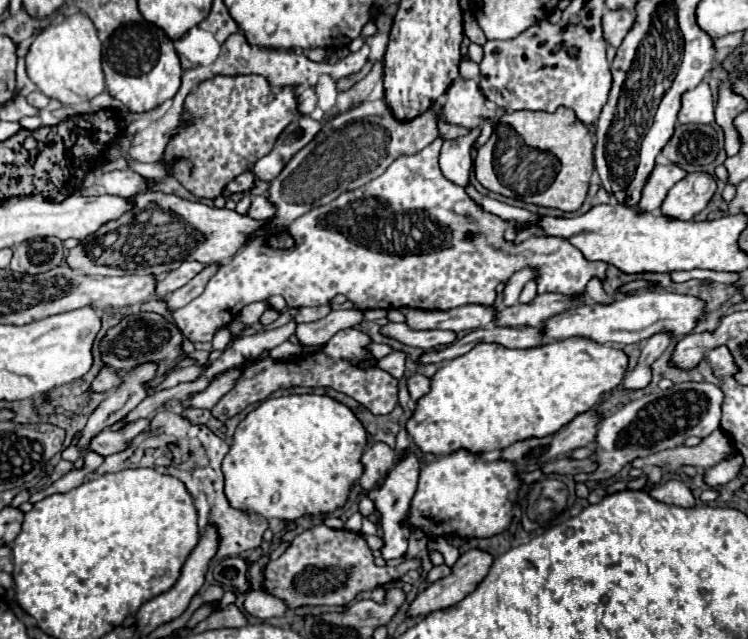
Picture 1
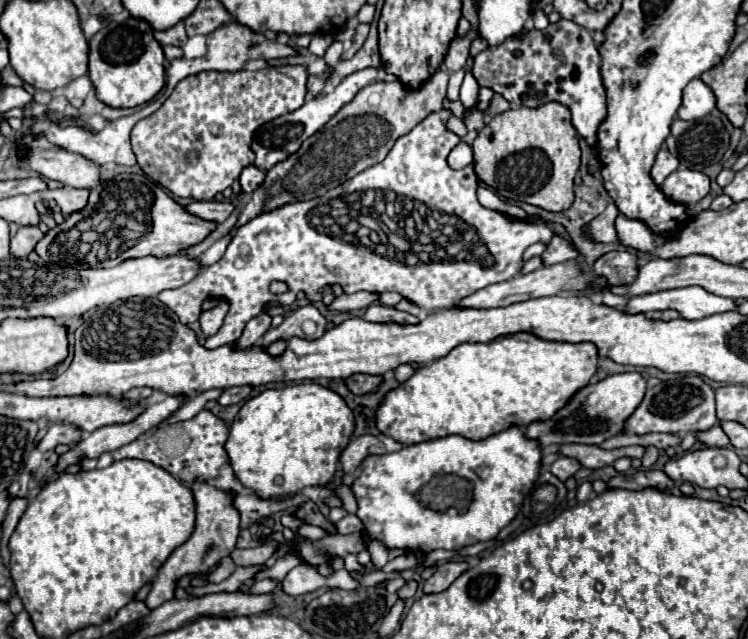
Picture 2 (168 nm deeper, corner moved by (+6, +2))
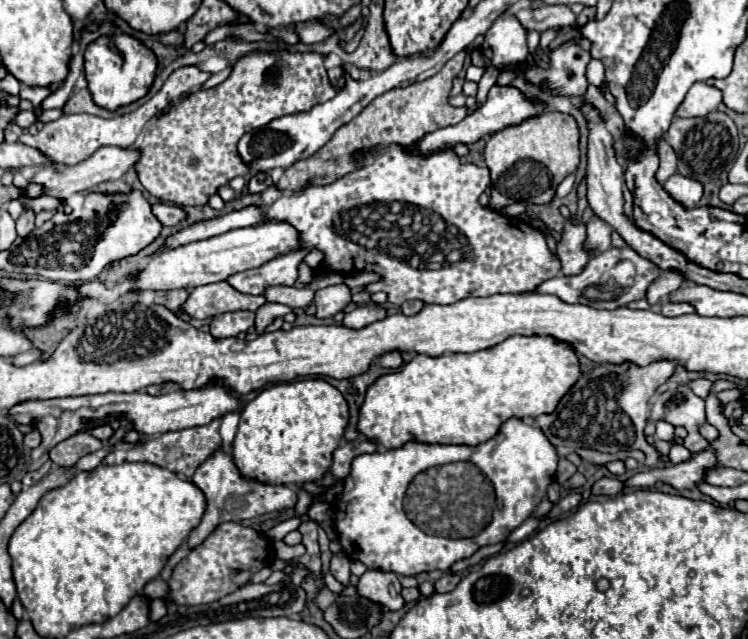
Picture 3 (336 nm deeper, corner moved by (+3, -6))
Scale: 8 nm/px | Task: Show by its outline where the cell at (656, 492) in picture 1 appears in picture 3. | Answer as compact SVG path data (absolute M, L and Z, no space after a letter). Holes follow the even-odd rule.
M598 479L594 485L592 485L592 495L616 495L620 493L624 487L622 487L622 481L618 479Z

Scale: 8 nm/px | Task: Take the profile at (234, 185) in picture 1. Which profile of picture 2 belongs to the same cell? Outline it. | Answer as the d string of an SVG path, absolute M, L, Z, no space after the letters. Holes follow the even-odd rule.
M255 165L245 167L239 175L239 183L241 183L243 193L253 193L259 185L263 185L263 179L265 179L265 173L259 171Z

